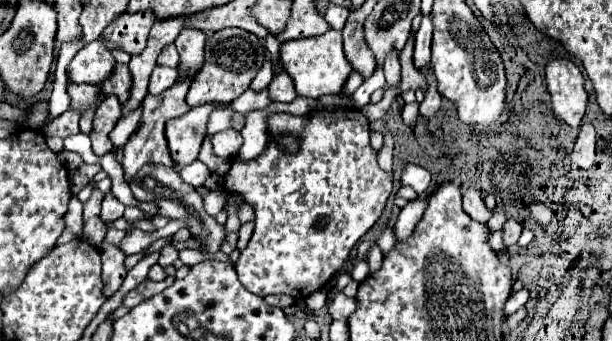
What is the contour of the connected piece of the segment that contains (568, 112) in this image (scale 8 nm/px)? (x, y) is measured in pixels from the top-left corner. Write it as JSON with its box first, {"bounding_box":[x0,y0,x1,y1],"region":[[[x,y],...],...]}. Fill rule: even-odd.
{"bounding_box":[545,58,587,128],"region":[[[557,58],[547,64],[545,80],[555,116],[577,128],[587,110],[587,92],[583,88],[581,70],[571,60]]]}

